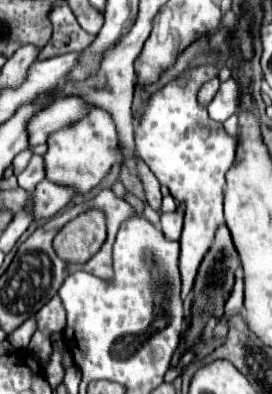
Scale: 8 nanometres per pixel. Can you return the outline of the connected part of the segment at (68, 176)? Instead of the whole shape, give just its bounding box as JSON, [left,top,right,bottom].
[43,105,125,195]

